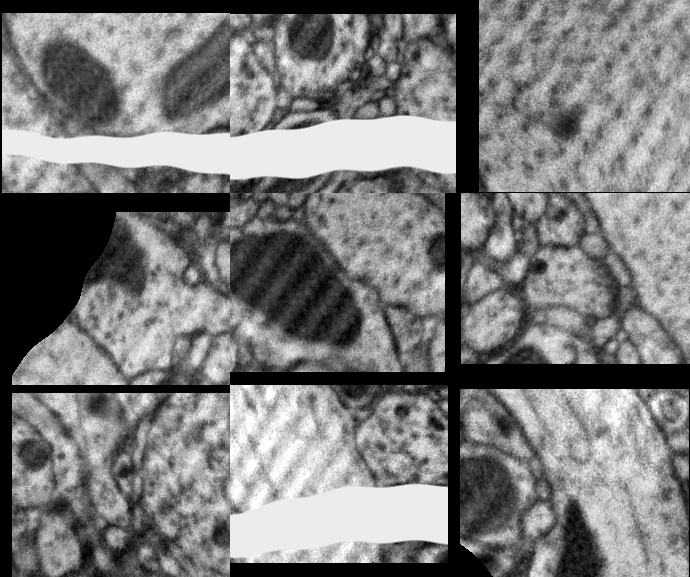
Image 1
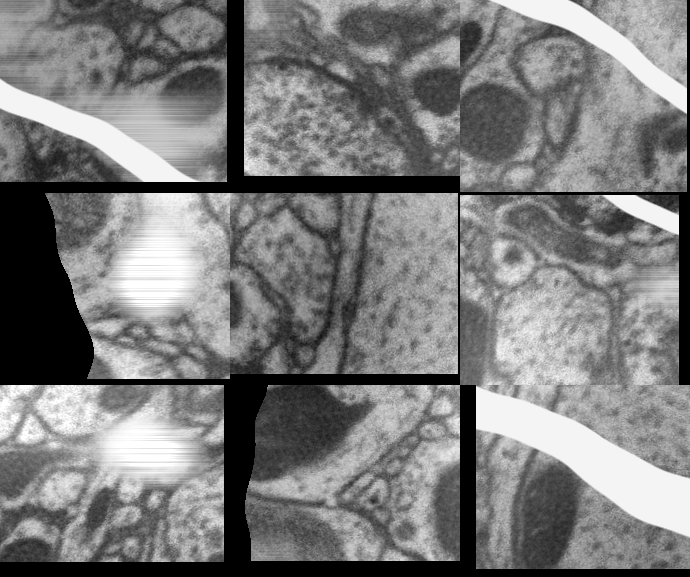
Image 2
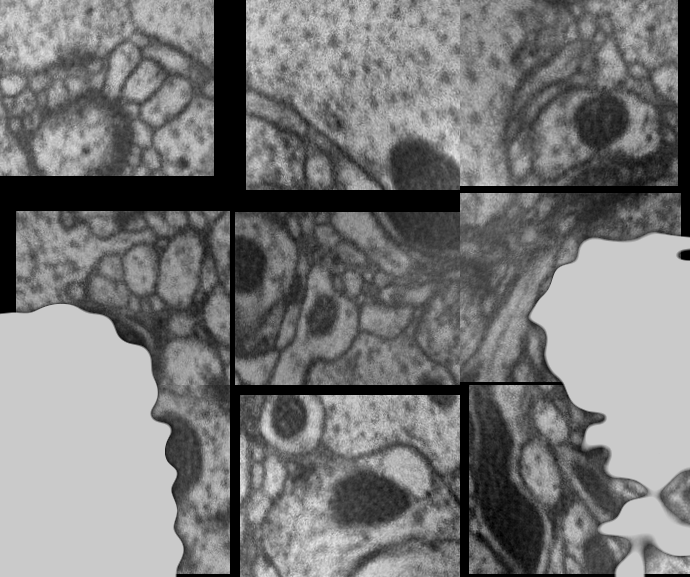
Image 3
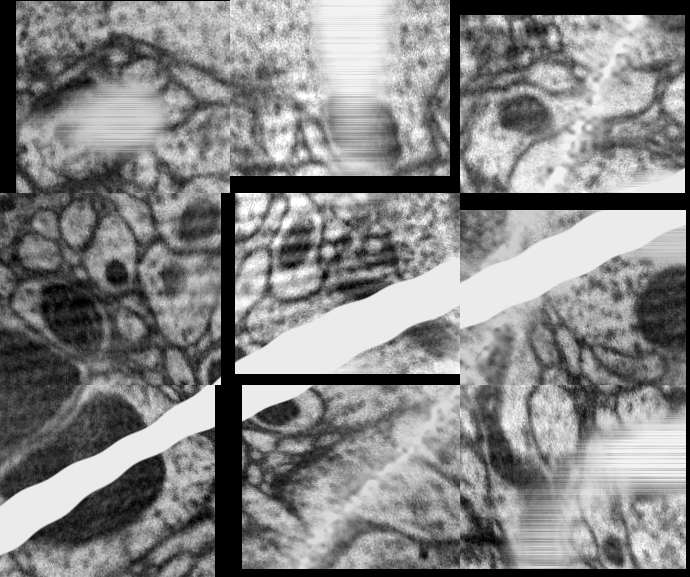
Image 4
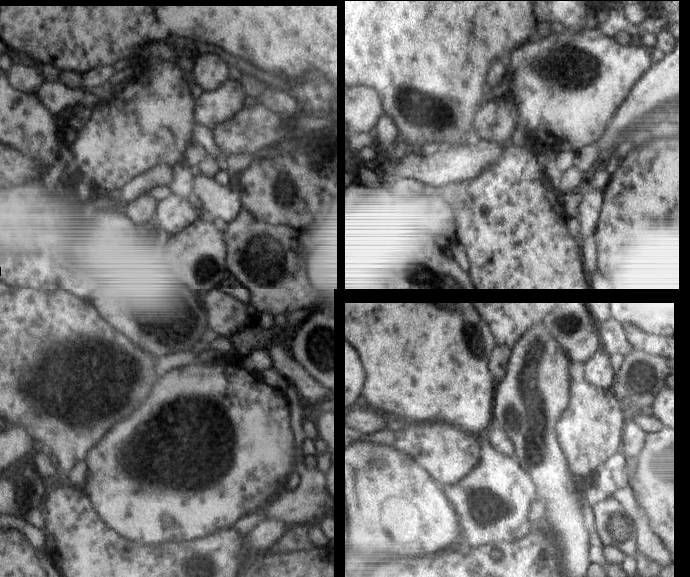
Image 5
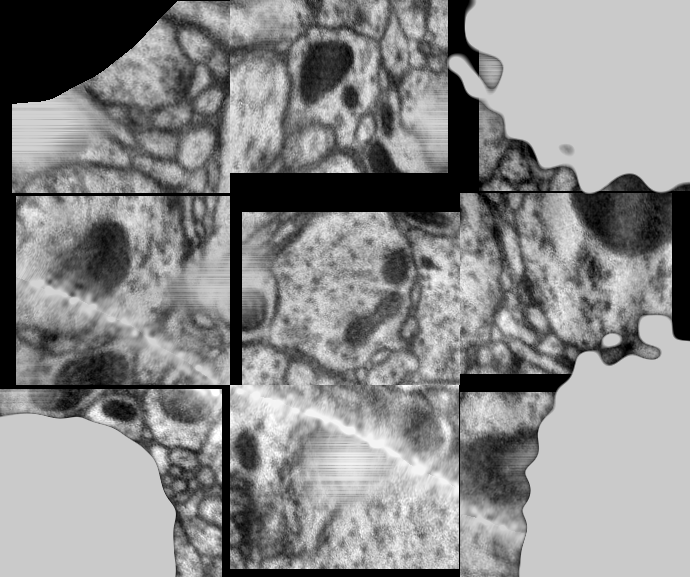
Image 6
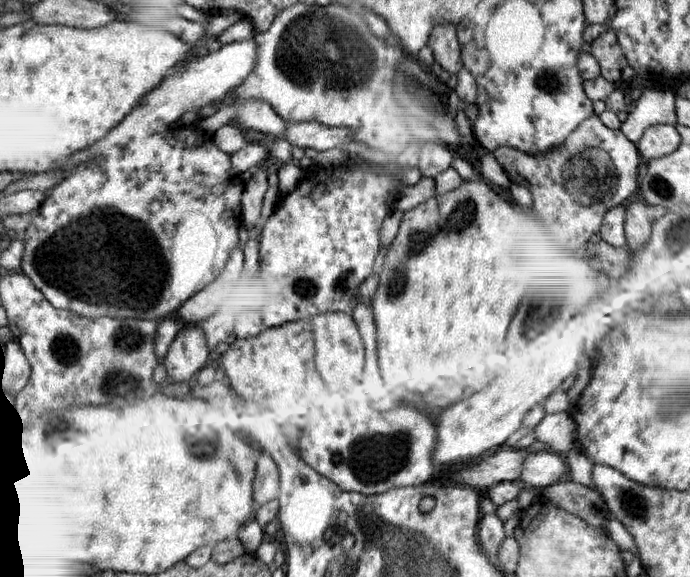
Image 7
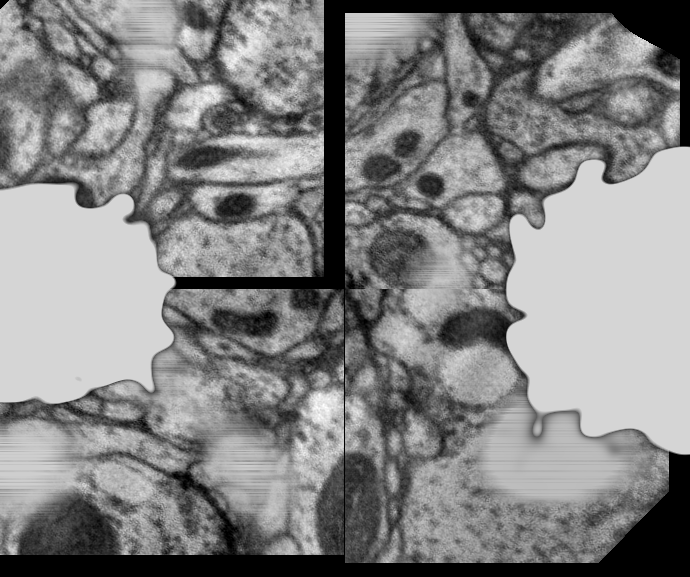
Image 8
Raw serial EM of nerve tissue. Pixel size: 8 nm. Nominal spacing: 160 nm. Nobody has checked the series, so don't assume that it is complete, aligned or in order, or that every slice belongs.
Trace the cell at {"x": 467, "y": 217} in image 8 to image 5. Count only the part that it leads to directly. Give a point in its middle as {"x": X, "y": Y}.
{"x": 174, "y": 214}

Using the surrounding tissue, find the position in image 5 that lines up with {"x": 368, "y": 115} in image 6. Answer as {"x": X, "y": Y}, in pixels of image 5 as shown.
{"x": 511, "y": 448}

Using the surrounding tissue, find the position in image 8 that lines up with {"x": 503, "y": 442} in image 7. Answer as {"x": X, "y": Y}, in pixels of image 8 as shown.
{"x": 157, "y": 128}

